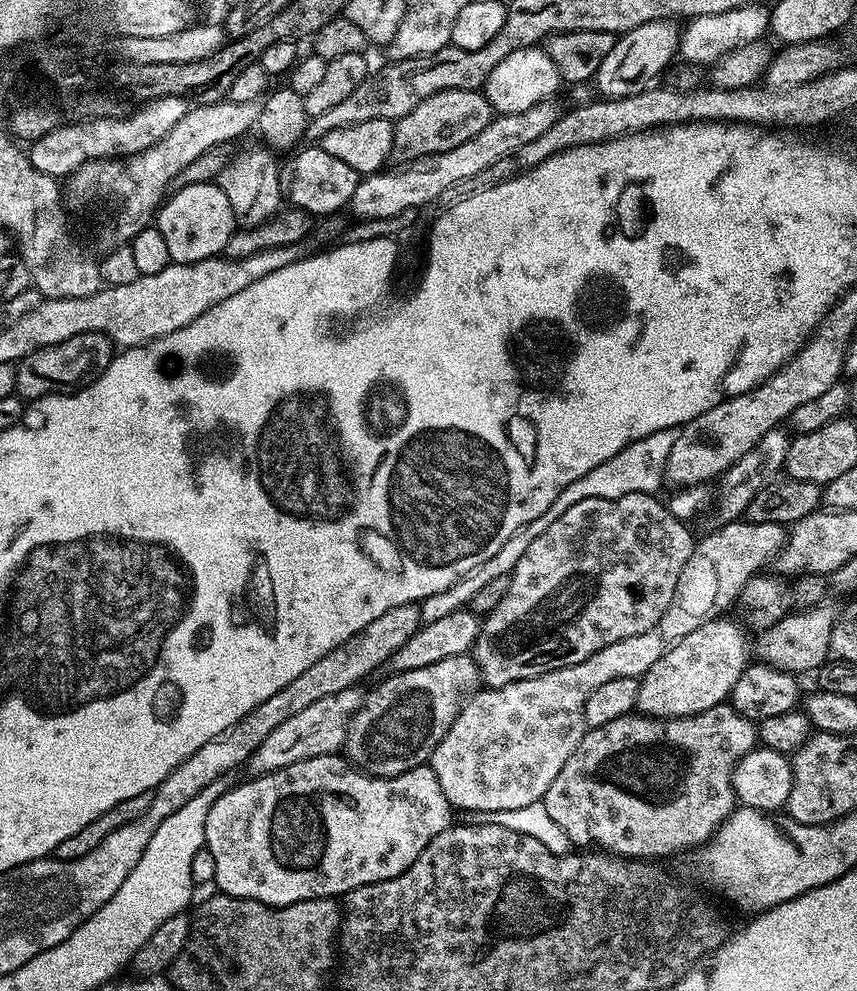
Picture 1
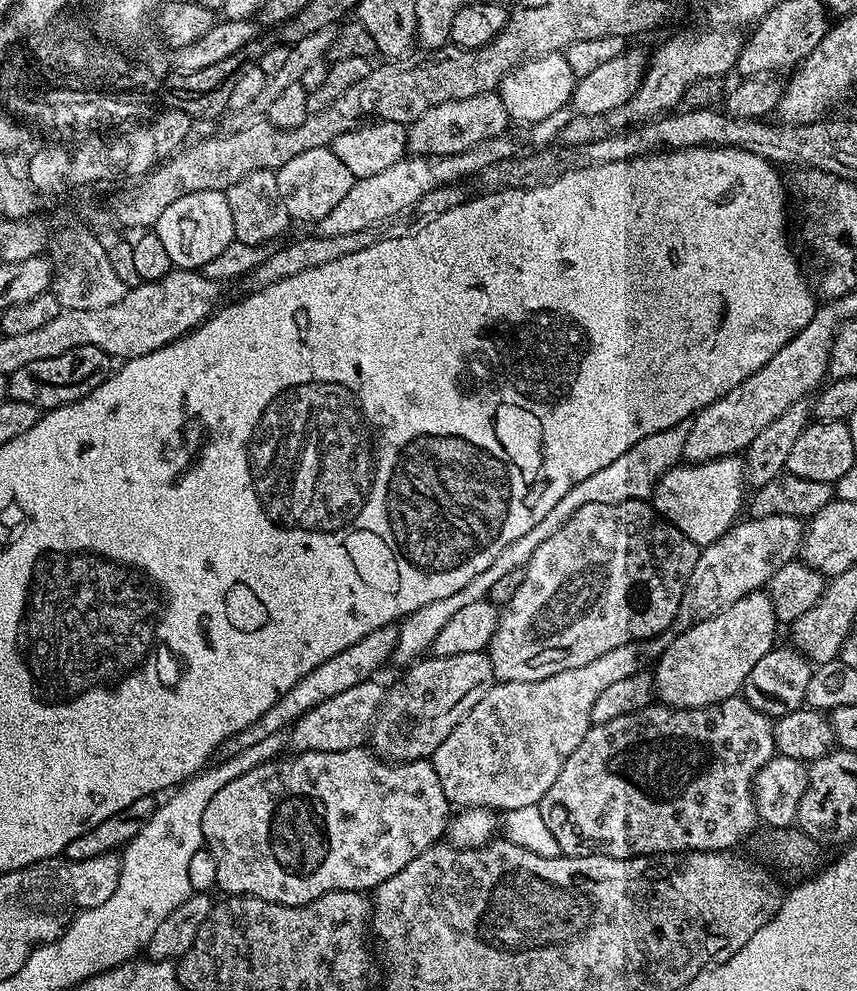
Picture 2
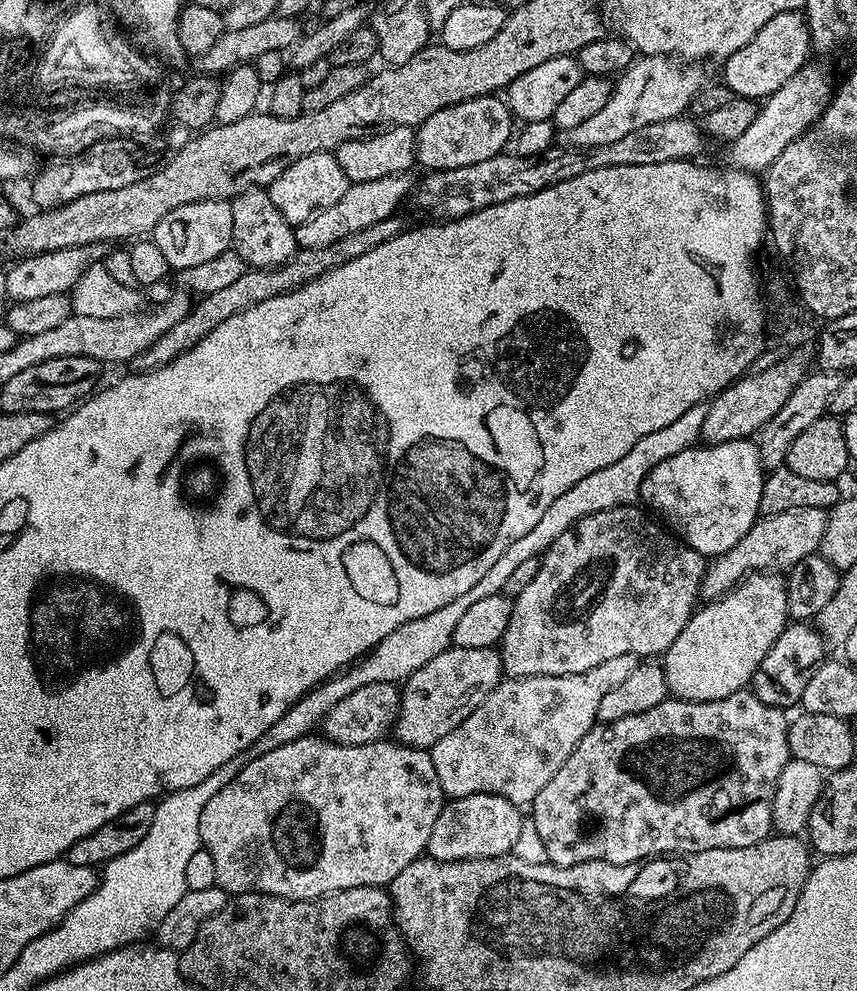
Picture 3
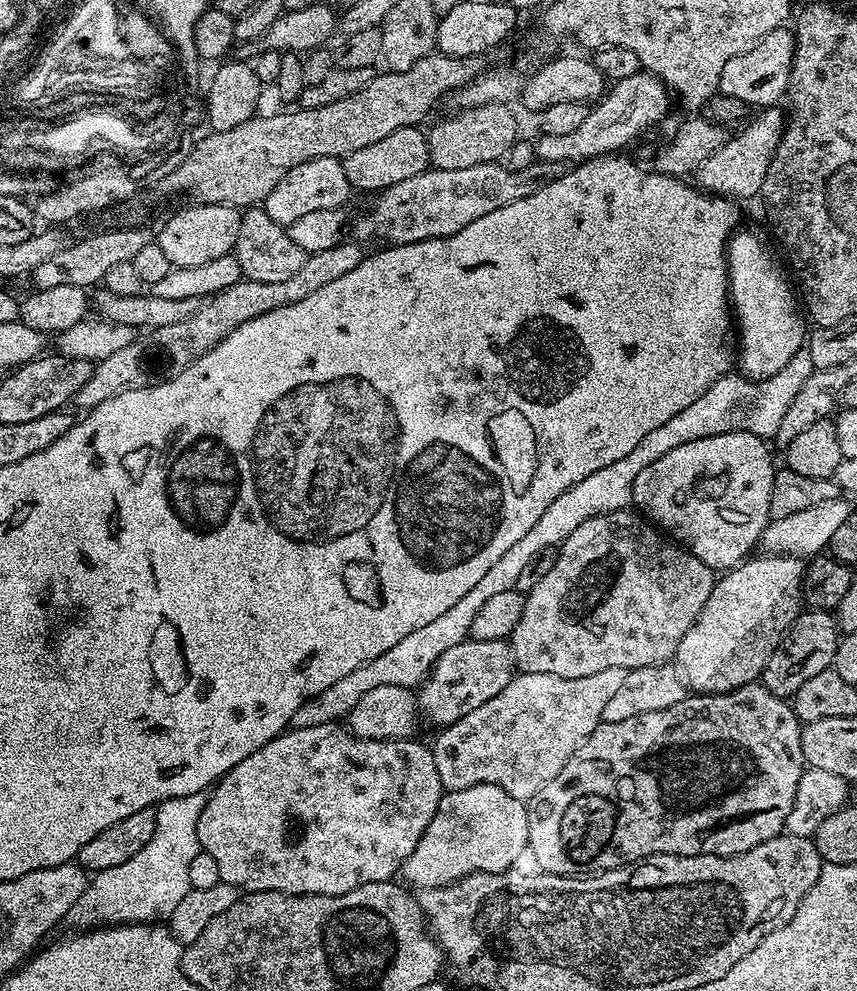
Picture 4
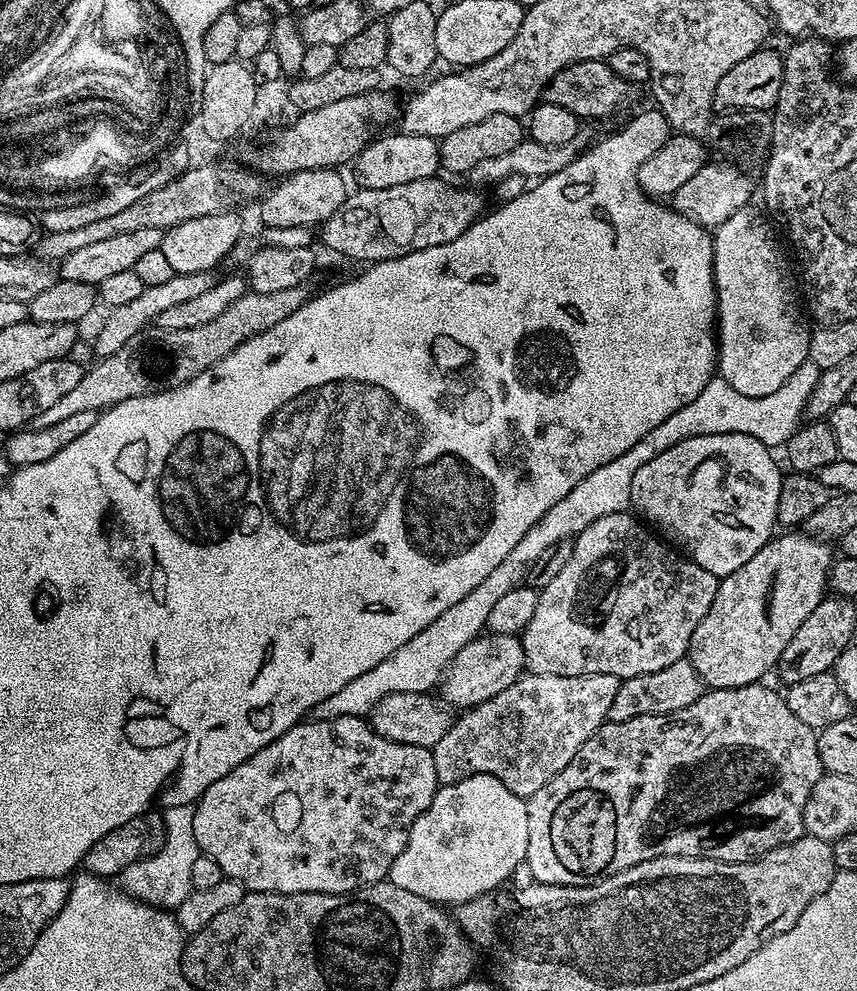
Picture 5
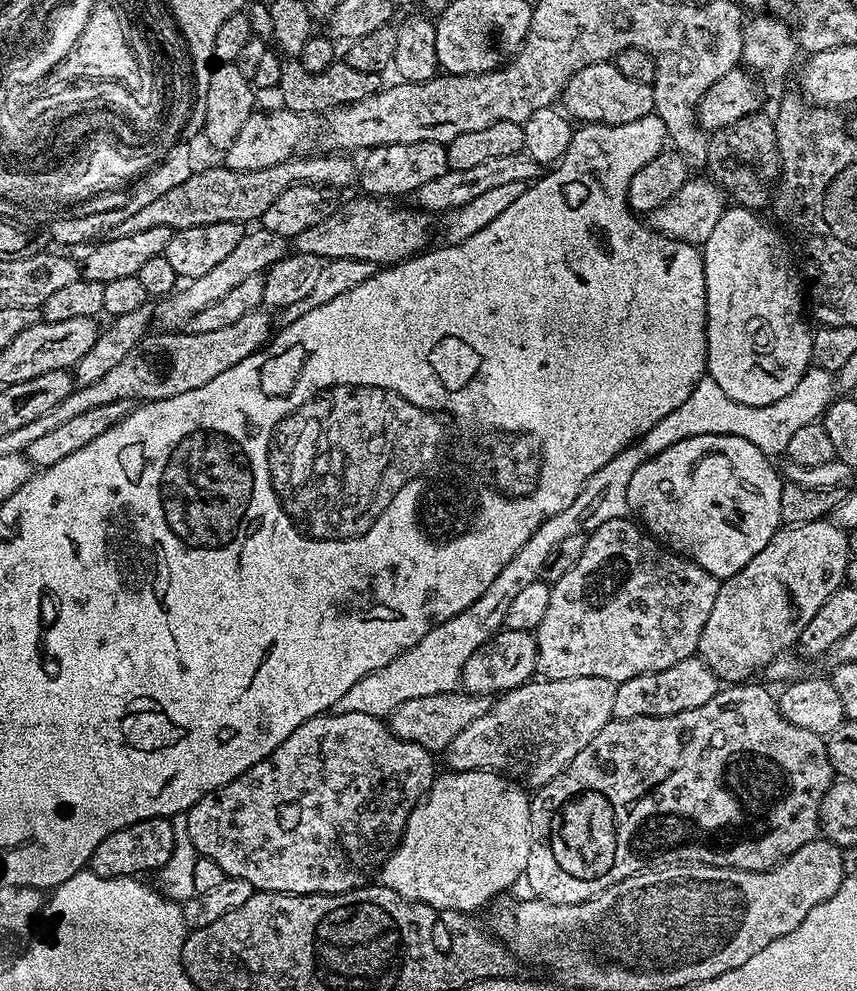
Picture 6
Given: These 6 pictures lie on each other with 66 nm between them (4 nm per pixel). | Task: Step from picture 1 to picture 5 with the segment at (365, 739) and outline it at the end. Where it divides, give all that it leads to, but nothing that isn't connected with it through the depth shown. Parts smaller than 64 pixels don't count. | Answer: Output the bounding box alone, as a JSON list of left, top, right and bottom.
[438,632,525,710]

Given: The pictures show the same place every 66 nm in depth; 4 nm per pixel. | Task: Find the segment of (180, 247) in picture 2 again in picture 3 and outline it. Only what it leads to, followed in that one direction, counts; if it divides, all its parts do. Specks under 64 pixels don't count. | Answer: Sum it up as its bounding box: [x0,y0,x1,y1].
[150,200,232,269]

